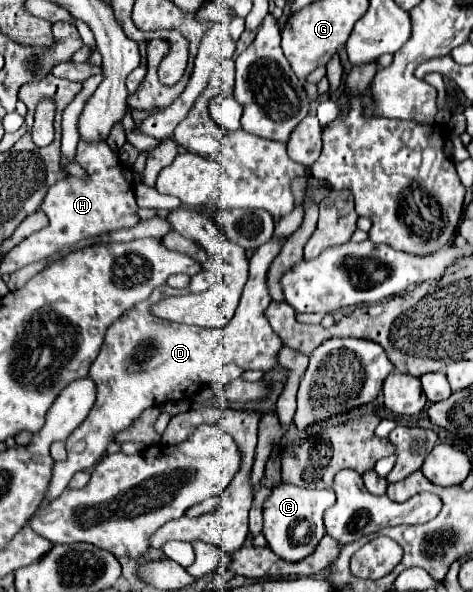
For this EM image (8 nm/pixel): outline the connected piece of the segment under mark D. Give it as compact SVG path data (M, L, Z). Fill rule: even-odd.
M270 240L254 252L254 256L250 258L248 282L244 286L238 310L232 322L223 328L207 329L174 324L152 316L148 312L150 304L160 302L168 296L182 294L182 290L174 290L168 284L156 288L146 302L132 306L126 314L122 314L122 318L110 324L102 350L90 366L90 374L98 386L98 400L88 418L70 434L70 438L66 438L68 458L64 462L54 462L52 480L44 498L46 502L52 502L64 492L74 472L90 470L106 454L106 448L112 442L112 434L130 426L146 408L186 400L194 392L198 392L212 378L214 364L232 363L244 371L264 372L276 366L276 354L282 348L282 340L270 328L264 310L272 300L266 286L266 272L270 268L270 262L278 256L280 248L282 242Z

